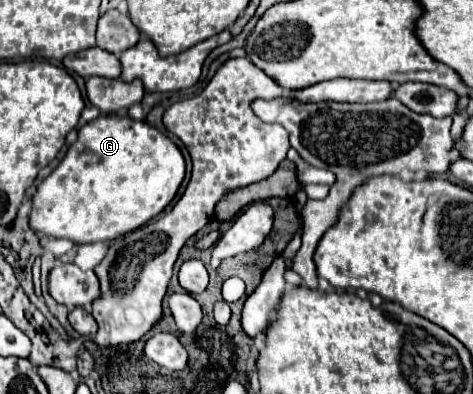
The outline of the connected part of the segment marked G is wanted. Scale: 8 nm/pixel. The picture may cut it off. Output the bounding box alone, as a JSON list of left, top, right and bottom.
[30,114,186,244]

